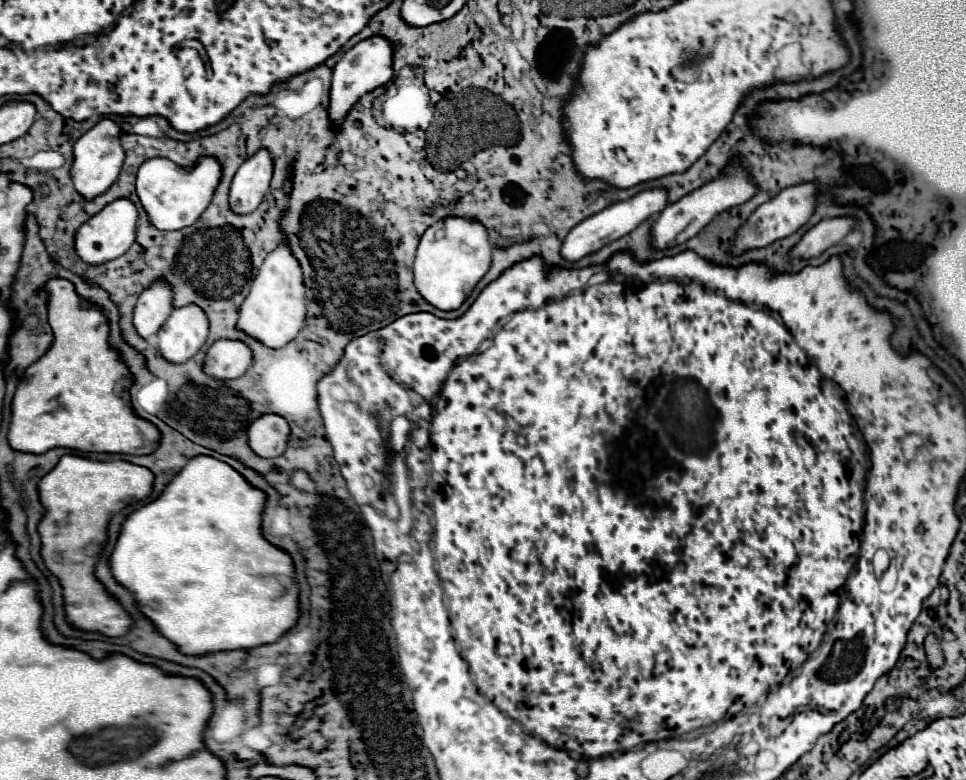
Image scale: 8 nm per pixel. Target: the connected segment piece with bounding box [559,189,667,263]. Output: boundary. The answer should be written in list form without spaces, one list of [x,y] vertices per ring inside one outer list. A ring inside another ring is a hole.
[[[665,189],[643,191],[643,193],[639,193],[639,195],[635,195],[635,197],[627,199],[627,201],[615,203],[615,205],[611,205],[611,207],[607,207],[607,209],[603,209],[603,211],[591,215],[591,217],[587,217],[587,219],[581,221],[577,227],[573,227],[573,229],[569,231],[569,235],[565,237],[565,241],[563,241],[559,253],[561,253],[561,257],[563,257],[565,261],[571,261],[571,263],[581,261],[583,257],[587,257],[587,255],[591,255],[591,253],[603,249],[607,243],[617,241],[617,239],[621,239],[623,235],[631,233],[641,221],[645,221],[647,217],[659,213],[665,205],[667,205],[667,193],[665,193]]]

